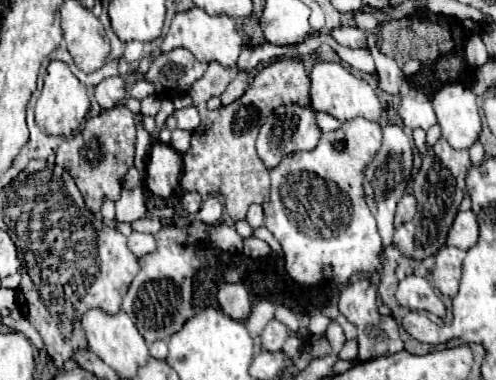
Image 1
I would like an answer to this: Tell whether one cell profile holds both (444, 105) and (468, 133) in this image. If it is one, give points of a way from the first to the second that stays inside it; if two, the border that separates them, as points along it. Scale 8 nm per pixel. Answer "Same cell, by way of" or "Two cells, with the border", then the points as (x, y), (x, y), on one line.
Same cell, by way of (457, 119)

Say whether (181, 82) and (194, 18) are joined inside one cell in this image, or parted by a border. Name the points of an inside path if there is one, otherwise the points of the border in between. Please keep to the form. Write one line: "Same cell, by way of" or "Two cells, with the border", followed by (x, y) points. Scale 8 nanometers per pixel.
Two cells, with the border (144, 76), (153, 64), (153, 61), (161, 53), (178, 48), (188, 49), (199, 61), (206, 61), (208, 64)

